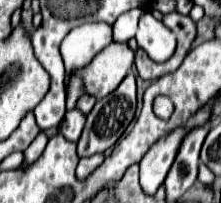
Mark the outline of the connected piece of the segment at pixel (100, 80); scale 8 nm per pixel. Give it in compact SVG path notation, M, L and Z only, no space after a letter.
M111 43L79 73L87 77L87 93L97 99L109 95L133 67L133 51L127 43Z

